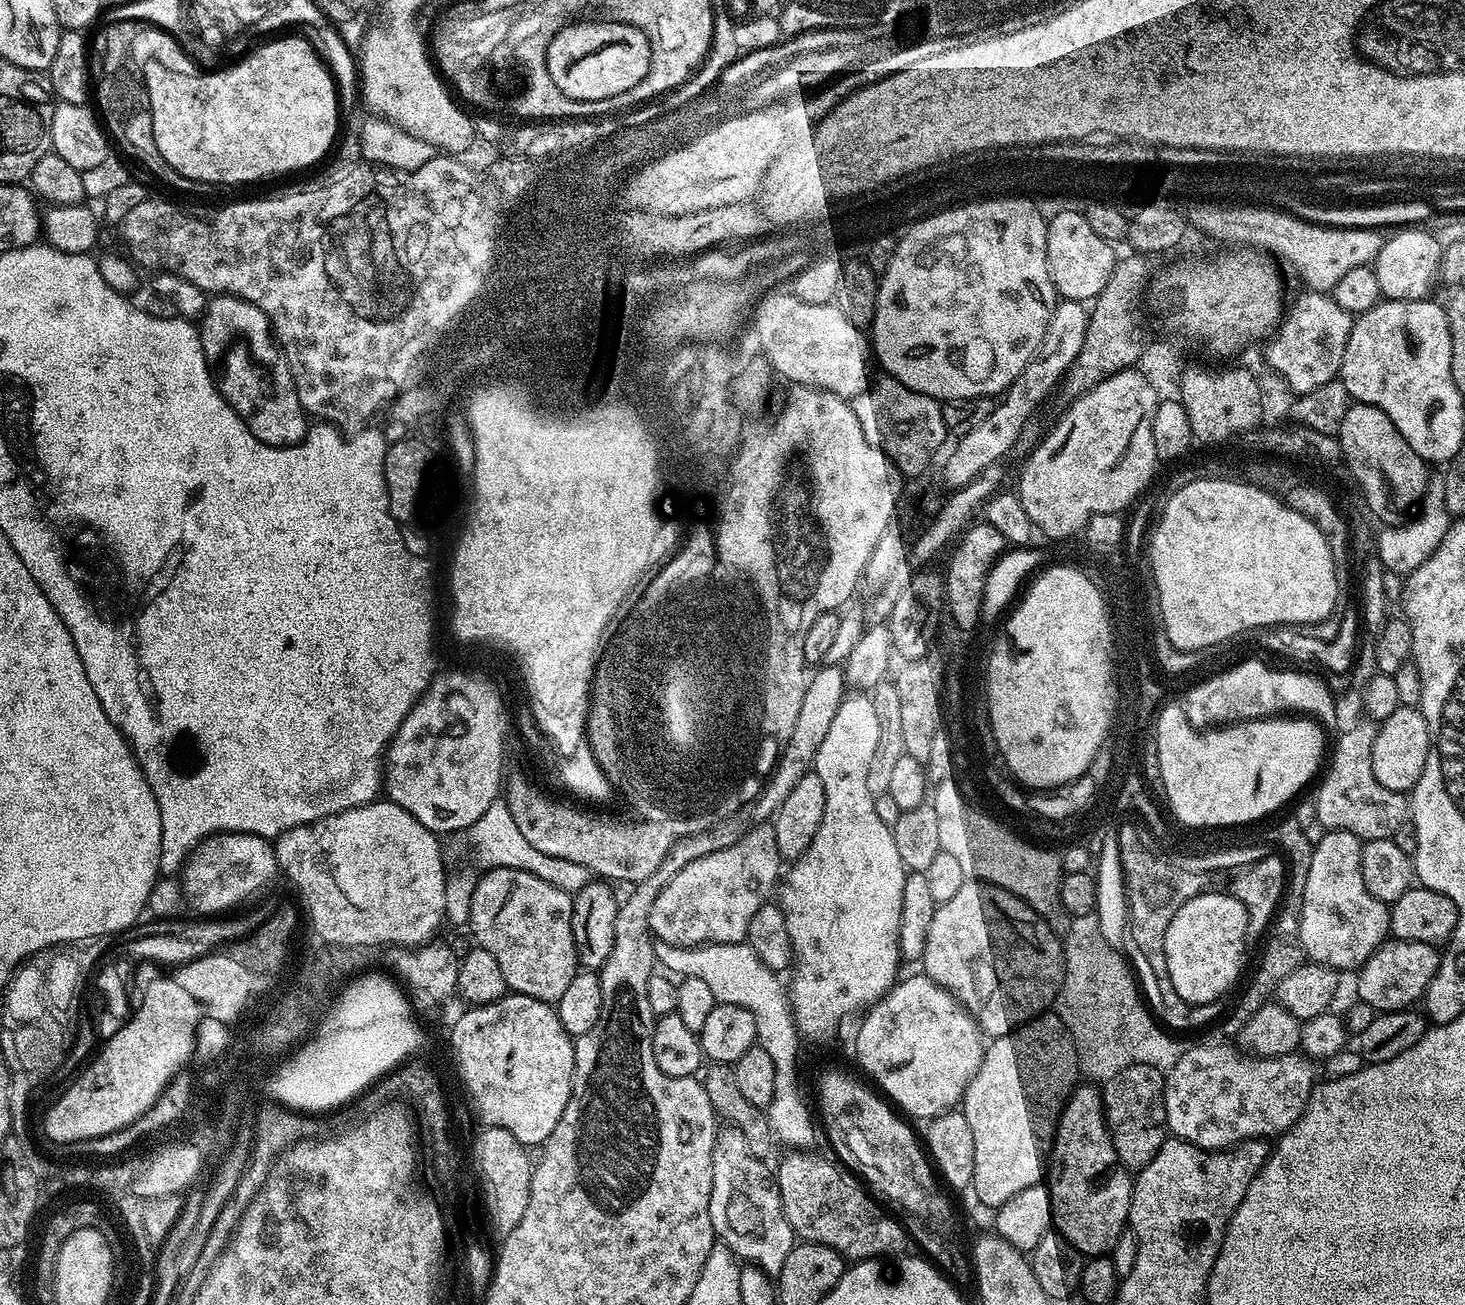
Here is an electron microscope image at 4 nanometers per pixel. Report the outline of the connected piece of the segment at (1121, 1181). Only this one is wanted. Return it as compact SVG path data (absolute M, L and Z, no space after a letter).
M1084 1082L1073 1088L1060 1111L1060 1119L1055 1121L1050 1159L1046 1164L1046 1183L1052 1203L1053 1229L1085 1258L1111 1253L1119 1236L1129 1227L1134 1180L1114 1150L1112 1136L1108 1133L1108 1120L1104 1117L1104 1094L1095 1083Z

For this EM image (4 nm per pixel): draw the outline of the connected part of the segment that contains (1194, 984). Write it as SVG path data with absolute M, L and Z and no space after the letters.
M1205 890L1196 896L1178 914L1174 914L1174 922L1170 922L1170 930L1166 930L1164 953L1166 966L1170 970L1170 982L1174 982L1174 990L1182 994L1182 998L1189 1006L1201 1004L1215 1004L1221 998L1220 992L1228 988L1236 980L1236 968L1244 964L1244 944L1248 940L1248 915L1236 897L1224 892Z

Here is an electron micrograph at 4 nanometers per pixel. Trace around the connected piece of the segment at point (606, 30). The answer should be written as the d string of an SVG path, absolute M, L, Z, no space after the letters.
M572 22L556 33L548 47L550 78L562 94L578 100L610 98L641 82L651 58L646 34L629 24Z

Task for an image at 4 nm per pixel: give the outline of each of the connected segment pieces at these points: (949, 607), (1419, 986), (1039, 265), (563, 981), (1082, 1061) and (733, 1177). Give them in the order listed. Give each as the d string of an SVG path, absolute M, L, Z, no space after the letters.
M976 522L963 532L951 549L952 561L944 576L944 594L947 615L952 615L955 626L968 625L971 621L980 621L984 612L984 603L978 600L978 594L984 592L987 578L996 561L1006 552L1006 542L994 526L986 522Z
M1389 939L1376 949L1376 953L1365 964L1360 965L1356 996L1360 1002L1369 1003L1377 1013L1411 1009L1415 1005L1412 1003L1415 1000L1417 1003L1423 997L1426 986L1434 978L1440 957L1441 953L1426 942Z
M1023 195L1011 201L1010 198L999 200L997 204L982 204L979 207L967 208L967 211L951 212L951 215L939 219L927 220L917 226L900 245L896 259L887 264L876 285L876 309L872 312L870 325L870 344L874 356L880 359L883 371L904 384L912 391L922 395L933 396L943 402L954 398L974 398L975 396L999 397L1022 374L1022 370L1030 362L1030 358L1038 350L1042 342L1042 334L1046 334L1046 322L1050 322L1050 314L1058 302L1056 287L1050 282L1048 263L1046 262L1046 230L1048 220L1036 209L1035 199Z
M490 868L483 875L476 889L471 889L470 903L466 908L466 920L472 923L472 936L476 939L473 941L494 954L494 962L498 962L502 978L515 995L529 996L543 1004L555 1005L578 971L574 934L571 932L573 897L558 890L558 886L550 886L550 882L542 882L542 878L526 870Z
M1089 954L1080 960L1080 972L1072 968L1072 960L1064 960L1064 981L1056 996L1054 1012L1072 1035L1079 1071L1083 1075L1085 1072L1092 1082L1114 1078L1135 1064L1161 1070L1173 1068L1182 1051L1182 1045L1167 1036L1172 1034L1161 1027L1142 999L1129 961L1123 955L1119 960L1105 960L1101 954Z
M724 1126L716 1133L712 1155L712 1189L710 1222L719 1243L726 1245L737 1261L761 1269L766 1275L779 1277L782 1262L790 1254L794 1233L780 1201L780 1188L769 1165L746 1146L742 1132Z

